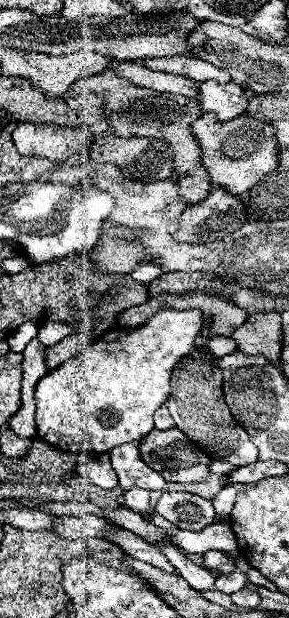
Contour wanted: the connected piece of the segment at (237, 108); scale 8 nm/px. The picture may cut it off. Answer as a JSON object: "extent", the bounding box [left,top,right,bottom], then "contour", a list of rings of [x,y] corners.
{"extent":[200,83,248,121],"contour":[[[200,83],[200,107],[204,113],[214,111],[220,121],[230,121],[246,111],[248,103],[242,103],[242,87],[236,83]]]}

